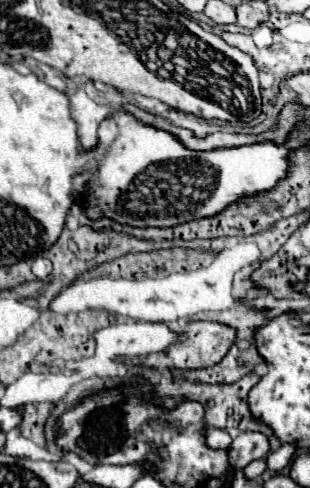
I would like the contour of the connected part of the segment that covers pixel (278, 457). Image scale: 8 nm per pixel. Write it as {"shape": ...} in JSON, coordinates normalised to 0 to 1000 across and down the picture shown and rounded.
{"shape":[[[916,910],[903,922],[890,922],[890,926],[877,926],[877,930],[865,934],[865,959],[903,967],[916,955],[929,955],[942,930],[948,930],[948,918],[942,918],[935,910]]]}

